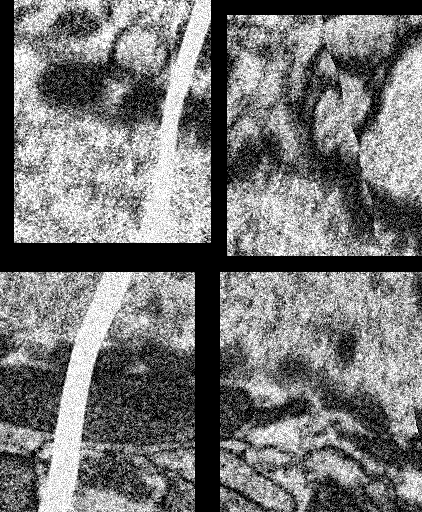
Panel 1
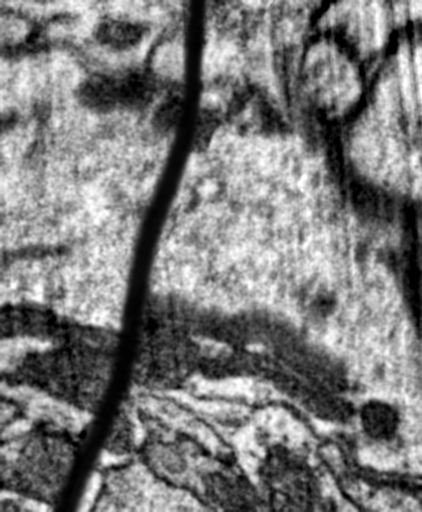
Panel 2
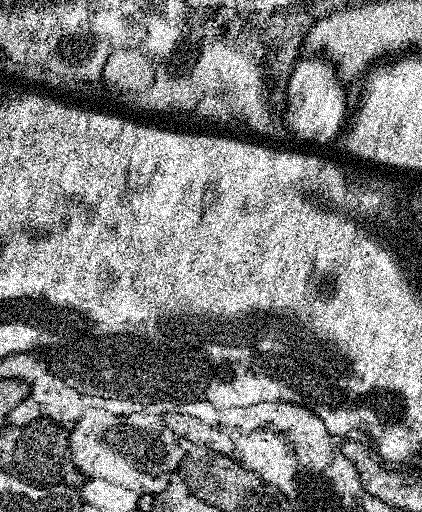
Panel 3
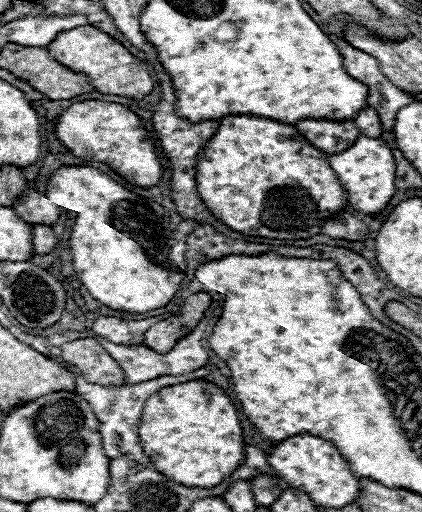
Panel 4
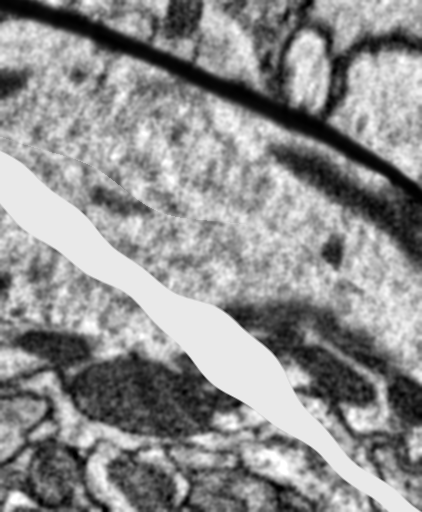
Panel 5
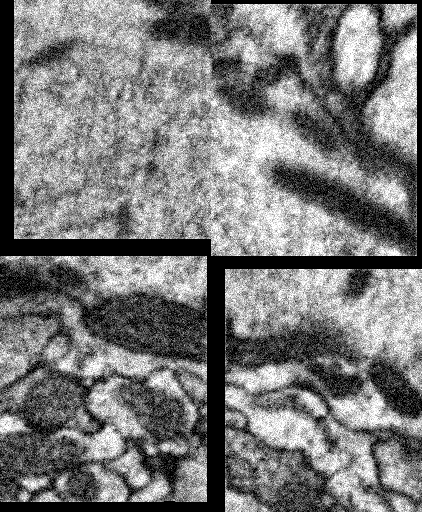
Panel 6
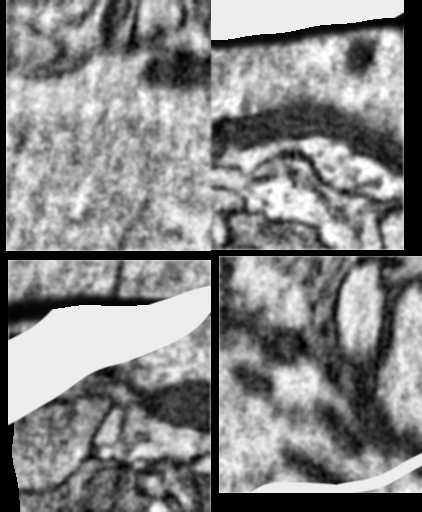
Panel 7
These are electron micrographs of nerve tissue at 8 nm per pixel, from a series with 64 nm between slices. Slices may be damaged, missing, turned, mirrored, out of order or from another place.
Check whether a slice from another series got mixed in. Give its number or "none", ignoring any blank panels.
4

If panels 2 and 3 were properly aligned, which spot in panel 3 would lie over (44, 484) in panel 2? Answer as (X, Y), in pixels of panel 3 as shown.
(34, 473)

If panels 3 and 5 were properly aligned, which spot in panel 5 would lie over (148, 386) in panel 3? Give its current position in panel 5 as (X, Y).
(151, 418)

